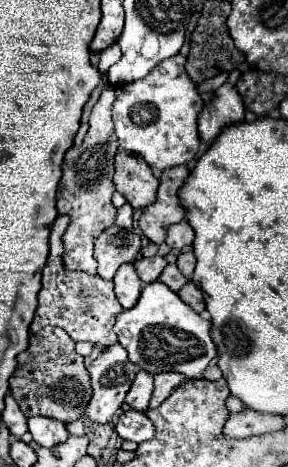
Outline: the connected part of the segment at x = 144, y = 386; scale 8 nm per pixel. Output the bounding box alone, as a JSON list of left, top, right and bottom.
[125,370,153,412]

